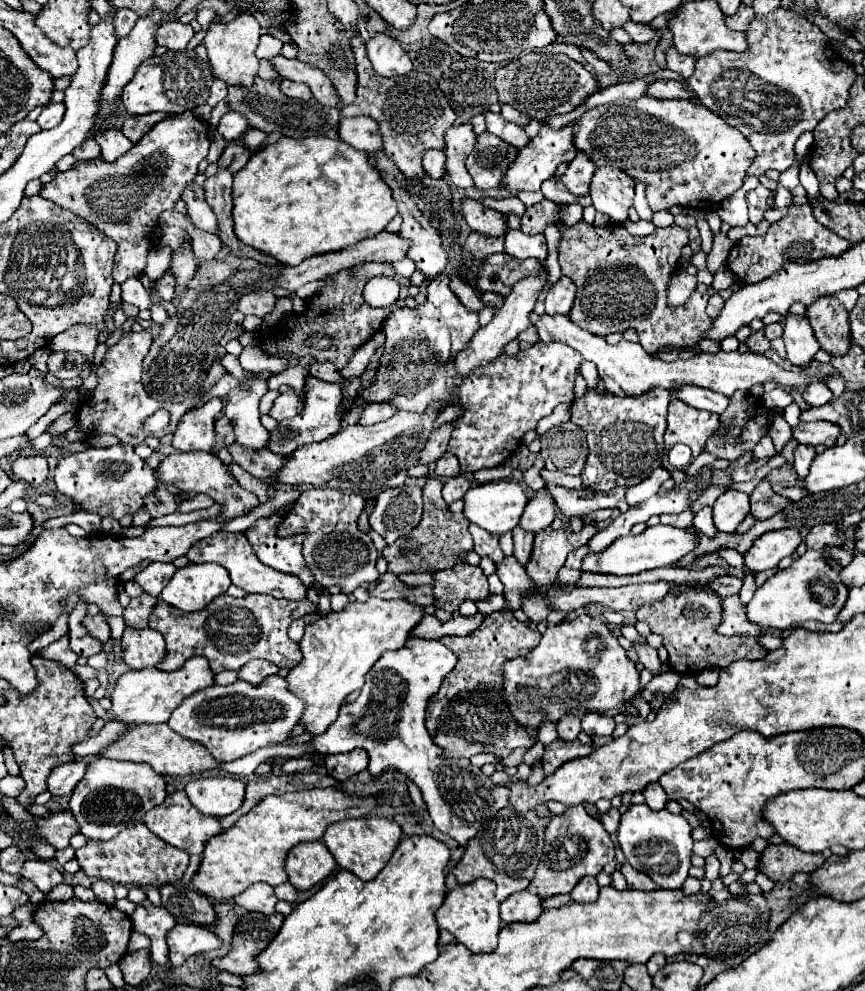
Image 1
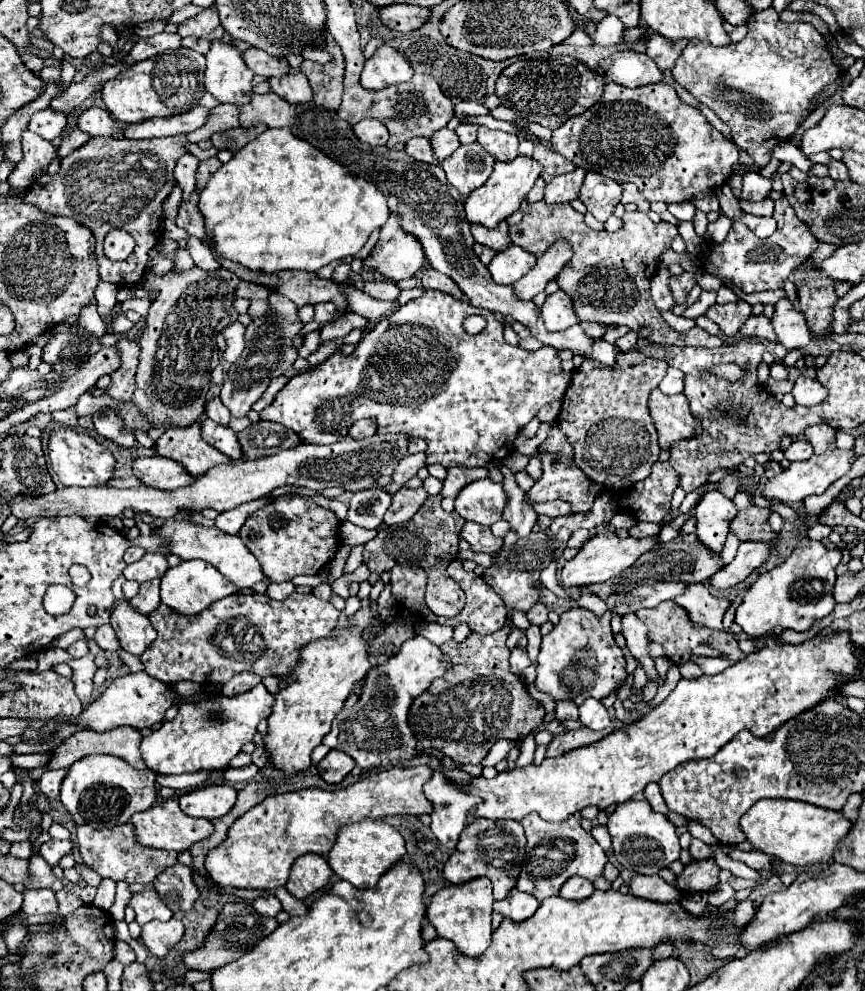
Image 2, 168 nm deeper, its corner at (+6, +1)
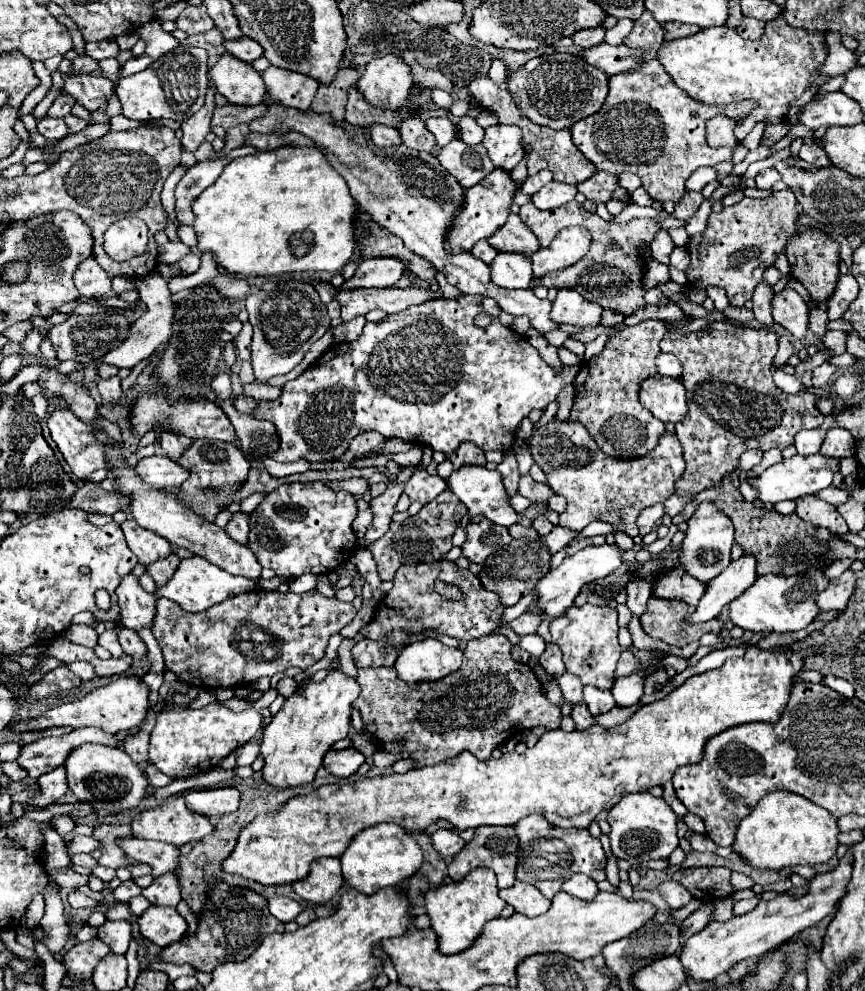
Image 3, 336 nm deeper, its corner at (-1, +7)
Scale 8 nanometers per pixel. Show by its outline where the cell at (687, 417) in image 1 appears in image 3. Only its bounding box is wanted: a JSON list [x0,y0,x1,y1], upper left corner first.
[640,374,688,424]

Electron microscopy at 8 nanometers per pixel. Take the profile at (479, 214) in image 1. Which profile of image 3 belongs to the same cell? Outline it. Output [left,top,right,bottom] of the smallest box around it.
[488,214,538,256]

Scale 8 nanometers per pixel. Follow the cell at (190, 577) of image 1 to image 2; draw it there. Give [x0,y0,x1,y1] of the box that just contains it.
[161,560,239,616]

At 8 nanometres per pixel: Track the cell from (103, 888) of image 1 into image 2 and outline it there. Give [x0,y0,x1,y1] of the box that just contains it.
[77,864,101,886]

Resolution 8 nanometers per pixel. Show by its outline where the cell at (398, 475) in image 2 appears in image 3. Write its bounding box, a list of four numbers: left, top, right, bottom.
[362,466,416,546]

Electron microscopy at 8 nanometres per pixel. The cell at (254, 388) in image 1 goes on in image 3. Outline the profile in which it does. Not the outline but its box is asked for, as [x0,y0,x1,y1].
[246,282,330,384]

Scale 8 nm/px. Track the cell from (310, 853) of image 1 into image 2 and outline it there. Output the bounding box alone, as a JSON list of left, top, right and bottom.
[287,854,333,900]

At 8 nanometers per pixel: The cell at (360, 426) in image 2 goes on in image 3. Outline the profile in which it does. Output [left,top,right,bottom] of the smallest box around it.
[350,430,384,456]

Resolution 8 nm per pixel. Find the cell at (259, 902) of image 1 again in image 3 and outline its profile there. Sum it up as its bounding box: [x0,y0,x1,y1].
[268,896,302,924]

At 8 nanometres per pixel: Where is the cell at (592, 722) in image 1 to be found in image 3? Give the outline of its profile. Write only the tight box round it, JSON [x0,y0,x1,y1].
[584,686,616,716]

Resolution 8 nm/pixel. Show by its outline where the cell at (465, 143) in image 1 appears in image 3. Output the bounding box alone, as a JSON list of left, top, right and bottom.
[426,118,456,148]

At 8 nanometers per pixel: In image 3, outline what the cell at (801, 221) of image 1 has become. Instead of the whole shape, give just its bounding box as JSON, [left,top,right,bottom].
[686,188,800,306]

